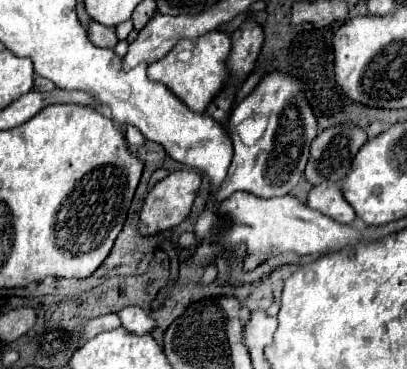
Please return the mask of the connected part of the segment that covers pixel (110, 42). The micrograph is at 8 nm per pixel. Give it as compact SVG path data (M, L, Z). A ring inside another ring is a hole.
M91 21L89 27L87 27L87 37L93 45L99 45L99 47L107 47L107 49L113 49L117 45L117 37L115 37L115 29L111 27L105 27L97 21Z

